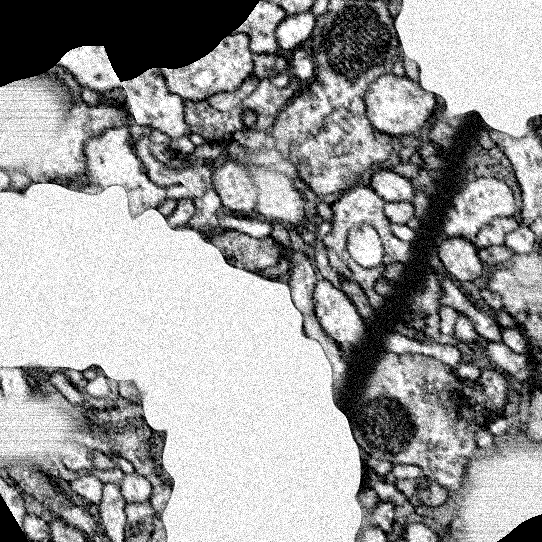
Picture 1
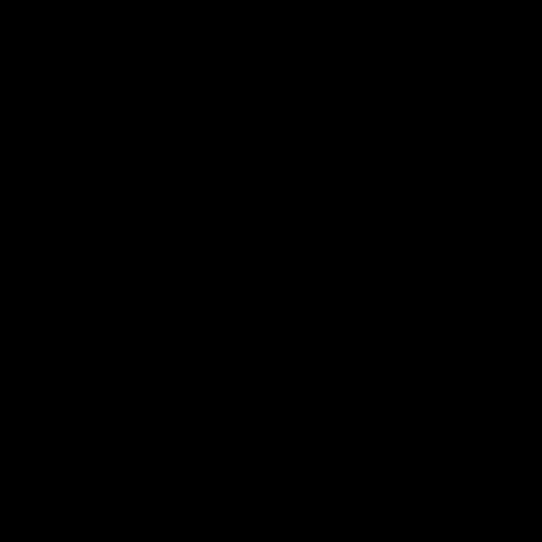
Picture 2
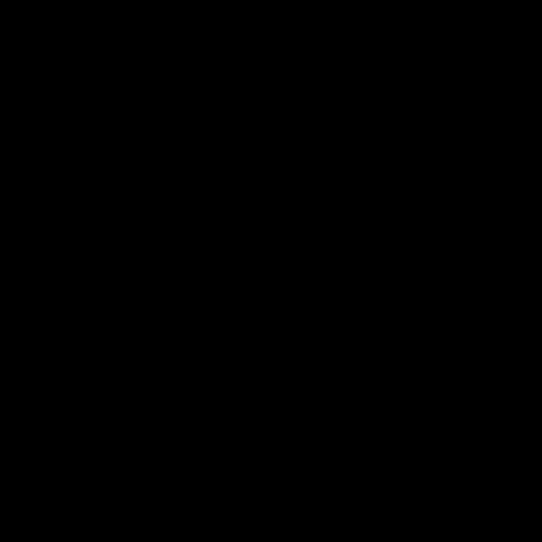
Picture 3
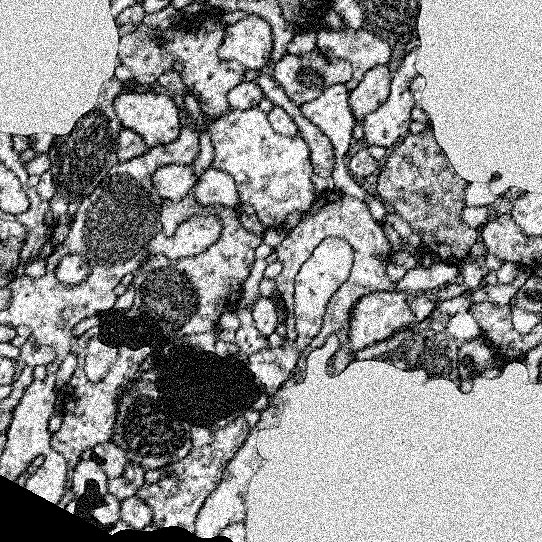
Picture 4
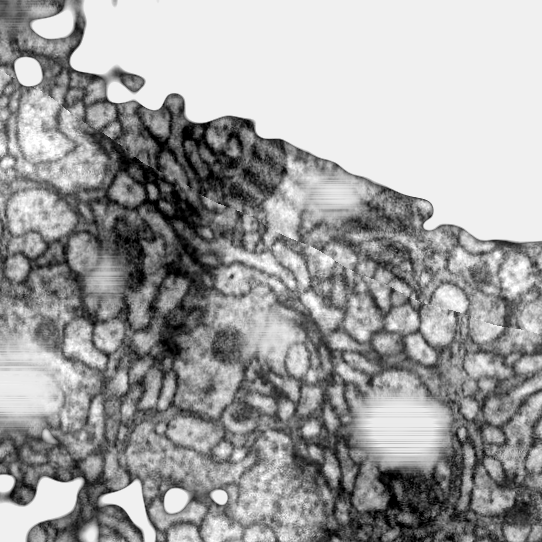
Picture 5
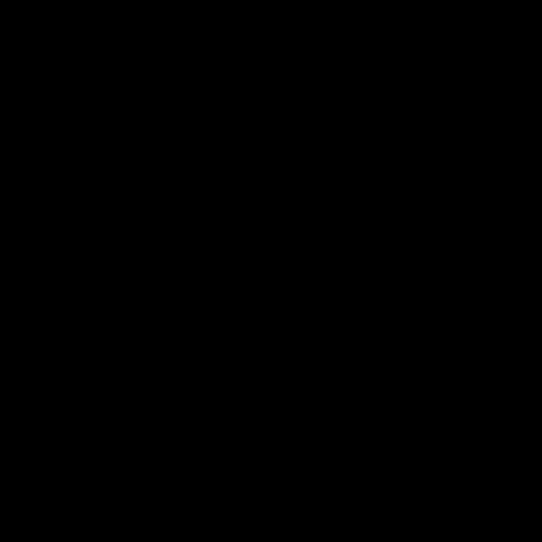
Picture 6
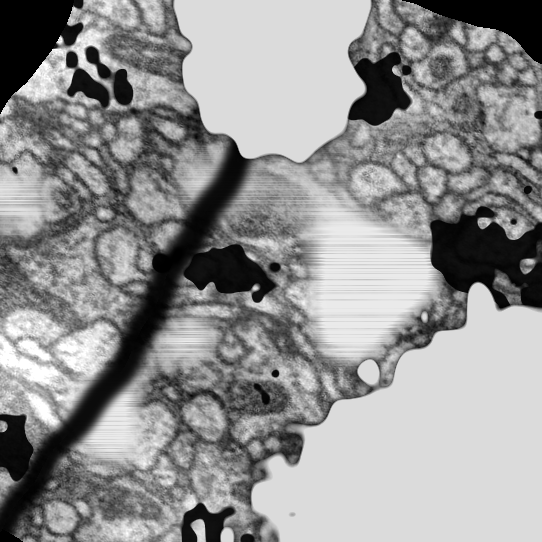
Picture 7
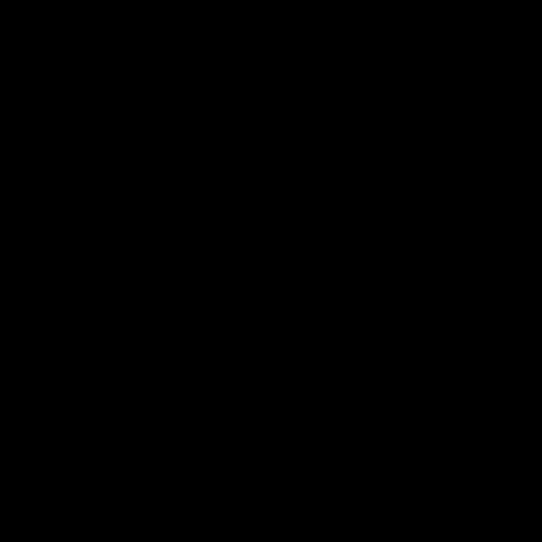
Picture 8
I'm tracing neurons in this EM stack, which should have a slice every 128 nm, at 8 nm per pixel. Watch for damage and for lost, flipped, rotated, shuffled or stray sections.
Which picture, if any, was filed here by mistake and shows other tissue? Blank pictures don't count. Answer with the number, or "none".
none

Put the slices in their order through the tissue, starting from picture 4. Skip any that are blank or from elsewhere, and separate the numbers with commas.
4, 7, 5, 1

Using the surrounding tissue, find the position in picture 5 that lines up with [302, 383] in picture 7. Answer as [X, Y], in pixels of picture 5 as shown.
[166, 313]

